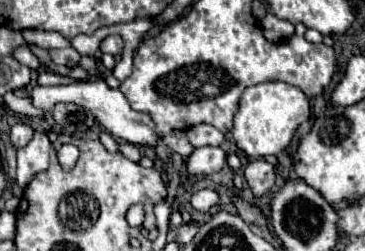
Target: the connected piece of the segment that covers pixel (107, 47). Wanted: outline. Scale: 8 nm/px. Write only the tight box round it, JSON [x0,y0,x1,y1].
[101,35,123,55]

